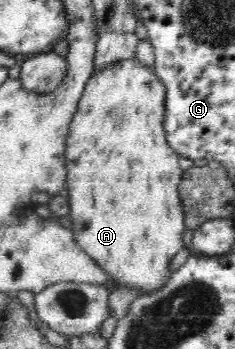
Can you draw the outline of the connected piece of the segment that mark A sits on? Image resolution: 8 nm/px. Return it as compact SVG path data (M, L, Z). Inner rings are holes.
M135 57L109 63L102 66L95 66L90 78L84 86L84 93L79 100L76 112L71 120L71 127L66 141L67 180L67 201L71 203L71 222L75 241L113 278L114 287L134 287L144 293L160 287L167 281L170 275L168 266L172 257L184 248L182 232L185 229L183 206L179 197L179 182L183 177L183 170L180 169L179 159L181 158L172 146L168 144L167 132L165 129L165 112L168 98L168 88L160 81L152 66L140 63Z

